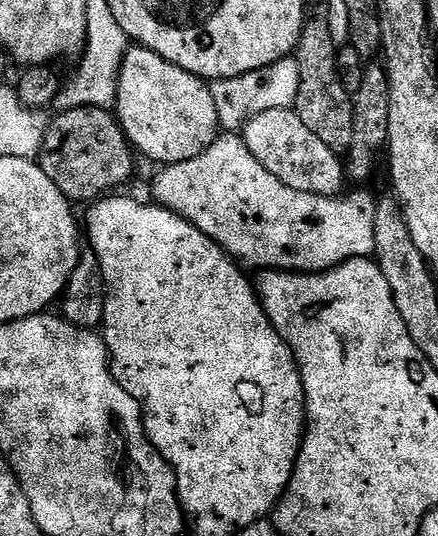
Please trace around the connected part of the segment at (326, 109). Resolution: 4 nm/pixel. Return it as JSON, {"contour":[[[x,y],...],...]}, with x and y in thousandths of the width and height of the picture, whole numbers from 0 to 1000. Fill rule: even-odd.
{"contour":[[[705,32],[694,45],[694,58],[671,95],[680,119],[685,155],[676,181],[674,207],[689,216],[689,231],[744,269],[744,276],[769,284],[790,284],[808,261],[808,209],[804,207],[804,175],[785,162],[776,147],[776,131],[767,125],[772,90],[763,82],[763,67],[753,67],[753,45],[747,32]]]}

